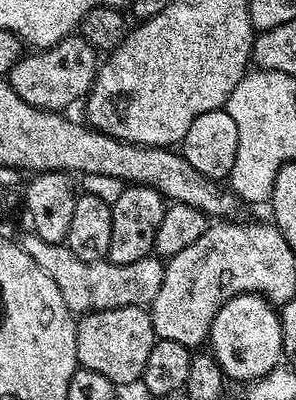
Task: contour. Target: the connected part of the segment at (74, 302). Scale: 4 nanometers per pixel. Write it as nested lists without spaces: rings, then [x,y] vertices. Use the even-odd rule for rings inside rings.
[[[32,233],[20,236],[19,242],[35,265],[55,281],[59,293],[63,293],[63,301],[67,301],[67,309],[77,317],[107,309],[148,308],[155,301],[155,293],[159,293],[159,285],[163,285],[165,263],[153,255],[131,261],[131,265],[115,265],[108,259],[88,263],[79,261],[79,257],[75,257],[64,243],[48,243]]]

